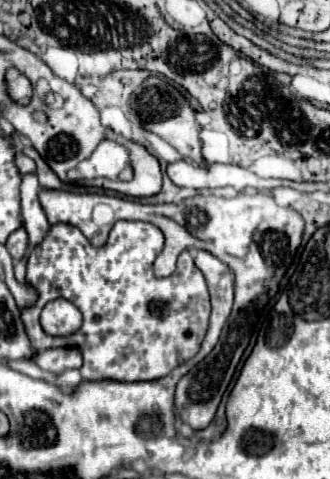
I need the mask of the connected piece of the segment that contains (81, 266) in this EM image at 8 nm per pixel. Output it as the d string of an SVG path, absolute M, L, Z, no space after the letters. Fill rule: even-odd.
M116 221L110 231L110 237L104 247L94 247L82 235L82 231L68 223L56 223L50 227L44 241L34 247L28 257L28 273L26 281L38 289L38 301L22 311L22 321L26 325L26 333L36 351L44 351L50 347L76 347L82 357L82 375L88 381L100 379L116 379L116 381L150 381L168 375L180 363L192 359L206 335L208 317L210 317L210 297L206 289L204 275L194 265L192 255L188 251L180 253L176 271L170 277L156 279L154 277L154 259L164 247L162 231L152 223L142 221ZM66 299L74 303L82 311L82 329L70 337L50 337L40 325L40 311L44 301Z

